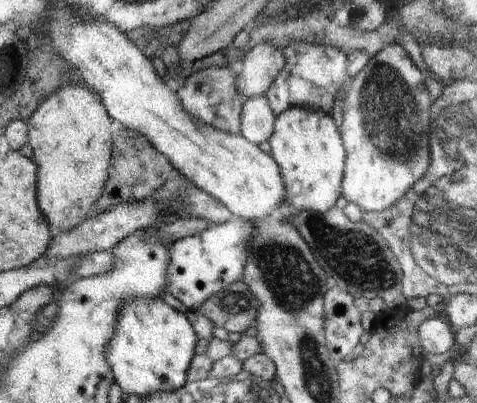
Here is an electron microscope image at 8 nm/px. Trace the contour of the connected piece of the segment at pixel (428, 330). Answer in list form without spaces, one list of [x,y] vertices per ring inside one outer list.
[[[438,315],[420,324],[417,333],[424,354],[442,354],[456,347],[457,335],[448,325]]]

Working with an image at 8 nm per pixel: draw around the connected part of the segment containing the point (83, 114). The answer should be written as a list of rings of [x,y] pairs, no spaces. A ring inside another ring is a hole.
[[[64,84],[34,110],[27,120],[32,159],[38,166],[38,208],[53,233],[70,232],[89,216],[109,177],[113,141],[108,116],[100,96],[85,85]]]

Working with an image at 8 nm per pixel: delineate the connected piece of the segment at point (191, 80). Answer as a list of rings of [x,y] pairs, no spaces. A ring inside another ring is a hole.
[[[228,65],[202,68],[188,76],[184,86],[175,87],[180,104],[186,110],[186,114],[190,114],[192,118],[196,118],[208,126],[214,126],[218,130],[240,135],[240,114],[245,98],[238,94],[236,86],[234,86],[237,68],[233,65],[231,68],[228,68]]]

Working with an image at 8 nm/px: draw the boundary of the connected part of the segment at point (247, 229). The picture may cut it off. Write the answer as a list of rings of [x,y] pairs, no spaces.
[[[233,216],[228,222],[208,228],[176,241],[170,247],[167,290],[190,311],[226,286],[240,281],[246,266],[246,246],[254,234],[254,224]]]

